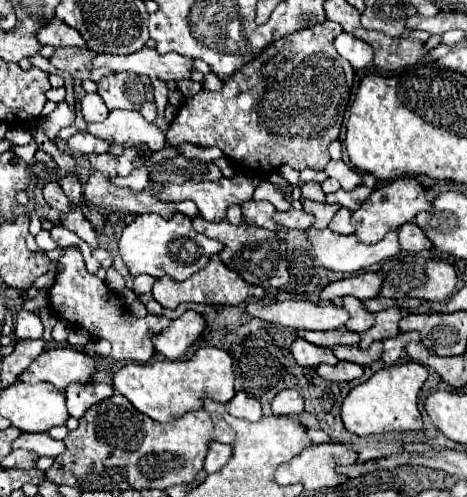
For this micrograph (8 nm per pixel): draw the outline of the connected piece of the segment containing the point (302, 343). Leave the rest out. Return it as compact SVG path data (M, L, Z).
M295 339L293 345L291 345L291 353L293 353L295 361L303 367L317 367L321 363L329 363L329 365L339 363L339 359L333 355L331 349L311 345L305 339Z

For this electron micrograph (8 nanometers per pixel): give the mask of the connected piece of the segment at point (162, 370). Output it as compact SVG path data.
M203 347L189 361L157 361L135 365L129 363L115 373L113 387L125 395L135 409L149 415L155 421L171 421L189 411L197 411L203 407L205 399L213 399L219 403L227 403L233 399L233 363L227 351L215 347Z

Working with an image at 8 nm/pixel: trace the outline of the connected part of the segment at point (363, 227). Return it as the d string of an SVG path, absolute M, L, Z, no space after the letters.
M399 177L383 187L377 187L367 201L361 203L361 207L353 213L353 225L357 227L357 237L363 243L377 243L381 241L389 231L397 231L407 221L413 221L417 213L431 209L431 203L425 197L425 189L419 179L415 177Z

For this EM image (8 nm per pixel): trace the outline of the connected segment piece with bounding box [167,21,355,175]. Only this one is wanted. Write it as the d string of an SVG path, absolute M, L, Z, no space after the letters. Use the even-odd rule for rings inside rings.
M323 21L321 25L313 25L313 29L301 29L289 37L273 41L273 45L267 45L259 57L233 73L221 91L203 89L189 97L167 129L167 143L219 147L227 159L257 175L275 171L281 165L289 165L299 171L307 167L325 169L331 159L327 147L341 133L343 113L355 77L351 65L333 47L333 41L341 31L339 23Z

